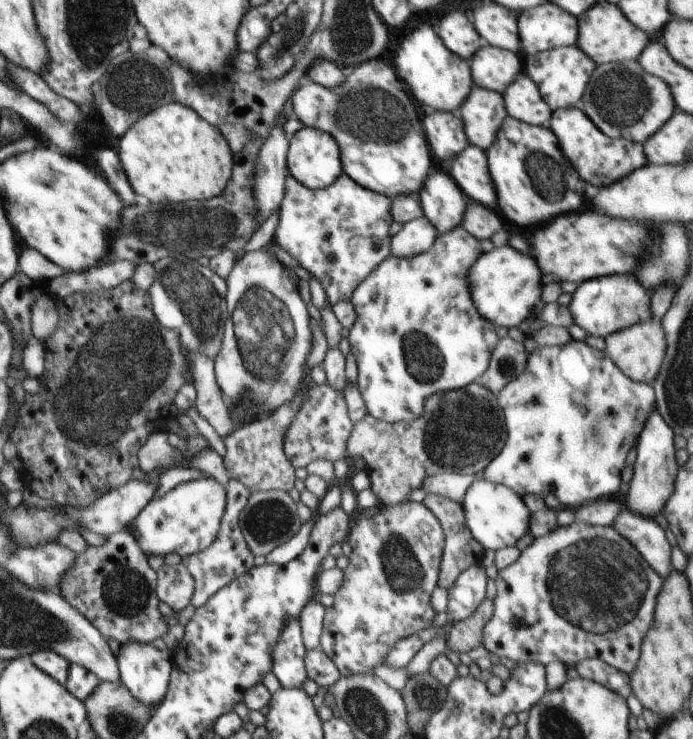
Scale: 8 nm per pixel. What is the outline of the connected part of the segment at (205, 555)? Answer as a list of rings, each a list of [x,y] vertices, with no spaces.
[[[230,478],[226,488],[226,508],[220,521],[220,528],[216,536],[216,540],[210,544],[206,550],[183,556],[181,563],[188,568],[188,572],[192,574],[195,582],[195,591],[191,598],[191,604],[196,609],[204,606],[218,590],[228,586],[230,582],[236,580],[238,576],[250,572],[254,568],[254,560],[256,556],[250,552],[244,536],[242,536],[241,528],[238,524],[240,511],[248,502],[248,496],[252,494],[248,486],[244,486],[240,480]]]

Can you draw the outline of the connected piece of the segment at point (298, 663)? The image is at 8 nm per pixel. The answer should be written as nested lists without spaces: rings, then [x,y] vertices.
[[[288,622],[272,650],[272,672],[284,688],[303,688],[308,680],[304,656],[306,656],[300,623]]]

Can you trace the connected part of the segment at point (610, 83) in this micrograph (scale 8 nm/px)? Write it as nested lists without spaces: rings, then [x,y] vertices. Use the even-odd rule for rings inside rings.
[[[638,60],[597,65],[579,107],[606,136],[642,144],[658,132],[677,109],[670,86],[662,78],[648,74]]]

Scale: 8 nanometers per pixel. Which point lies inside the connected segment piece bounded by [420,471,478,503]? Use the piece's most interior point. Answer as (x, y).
(452, 485)

